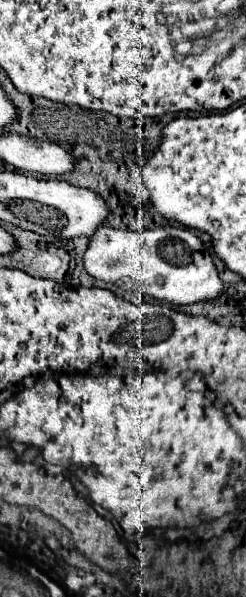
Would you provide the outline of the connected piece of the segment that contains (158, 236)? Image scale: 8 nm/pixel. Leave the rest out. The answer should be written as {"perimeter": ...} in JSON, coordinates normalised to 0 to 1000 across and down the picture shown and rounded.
{"perimeter":[[[415,379],[341,422],[341,449],[366,462],[545,486],[593,499],[675,509],[789,509],[878,503],[902,492],[902,469],[821,399],[772,382],[667,379],[626,385],[463,385]]]}

